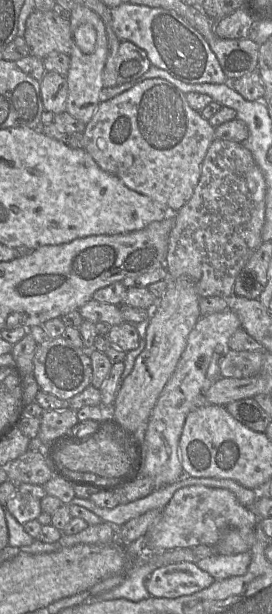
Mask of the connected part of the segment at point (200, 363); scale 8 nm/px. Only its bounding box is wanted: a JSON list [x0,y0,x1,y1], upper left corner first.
[138,308,242,488]

